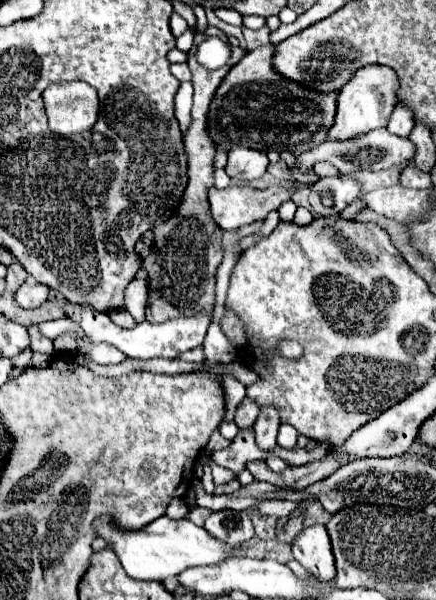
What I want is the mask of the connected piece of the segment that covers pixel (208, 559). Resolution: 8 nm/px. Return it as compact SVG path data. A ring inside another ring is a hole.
M102 515L94 519L94 531L96 537L102 537L112 551L118 555L124 571L132 579L156 579L162 581L170 575L180 575L188 567L198 567L198 565L214 565L224 559L234 557L234 547L228 543L222 543L214 539L206 529L194 525L190 519L184 521L174 521L166 515L158 517L156 521L148 523L142 529L122 529L120 525L114 523L110 515Z

